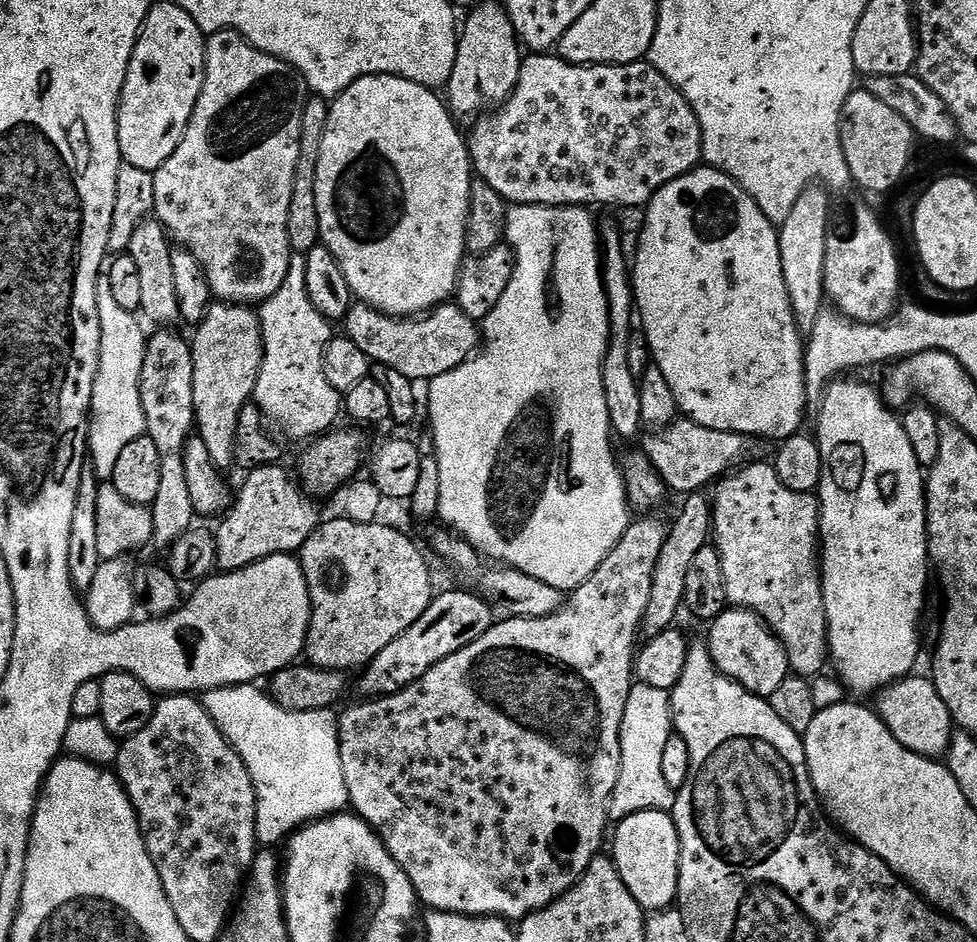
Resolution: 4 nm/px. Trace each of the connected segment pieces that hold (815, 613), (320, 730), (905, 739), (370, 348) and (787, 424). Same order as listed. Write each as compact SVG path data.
M768 462L749 463L725 475L715 488L712 536L726 574L729 605L755 612L783 642L789 669L795 675L813 678L830 664L822 560L818 555L819 499L810 492L786 490Z
M235 684L234 686L226 686L225 688L215 688L209 692L203 693L202 703L204 709L210 714L210 718L214 718L214 722L218 726L218 730L226 738L226 742L230 742L230 746L240 755L242 762L246 766L246 770L250 770L250 778L254 782L254 790L256 791L256 843L260 846L276 846L281 842L287 841L293 832L300 831L306 824L312 823L314 820L323 820L329 816L343 813L349 807L348 791L346 790L346 778L342 775L342 754L340 753L340 716L331 708L323 708L322 710L310 710L309 712L291 712L282 706L278 706L278 702L272 699L267 691L259 692L256 684Z
M909 674L902 680L895 680L875 697L874 711L880 721L910 750L919 756L931 760L947 757L948 747L952 745L954 725L950 710L946 710L946 702L938 695L938 690L932 685L927 675Z
M356 302L353 303L348 316L342 321L342 328L347 336L372 359L373 365L381 364L390 370L398 370L398 374L406 374L406 378L414 382L421 382L420 380L431 382L434 378L462 366L477 355L482 344L481 325L471 320L455 302L439 304L432 311L411 318L390 317L385 312L372 308L369 304Z
M701 166L692 172L687 172L682 178L674 178L674 182L670 182L666 186L662 186L662 190L658 190L658 194L654 194L652 201L646 205L644 216L644 229L640 232L640 245L636 248L636 260L631 265L632 274L632 293L636 295L634 305L635 311L638 313L638 320L642 325L642 331L646 339L648 339L648 348L652 352L652 363L658 366L658 370L662 370L662 378L666 378L670 390L674 390L674 398L678 402L680 412L687 419L697 423L698 426L709 427L710 430L726 430L727 432L737 432L743 436L759 436L769 442L779 442L787 438L787 436L795 436L801 431L800 423L804 420L804 412L808 408L808 391L806 390L806 382L804 381L804 349L806 347L805 337L800 335L798 326L796 325L796 315L790 306L790 294L786 294L786 278L782 278L782 254L780 253L780 233L777 225L771 224L766 218L766 214L762 214L762 210L758 210L758 202L754 202L754 198L750 198L750 194L746 194L746 190L742 190L742 186L735 184L729 176L724 172L720 172L717 168Z

